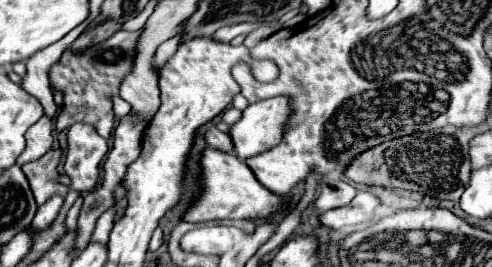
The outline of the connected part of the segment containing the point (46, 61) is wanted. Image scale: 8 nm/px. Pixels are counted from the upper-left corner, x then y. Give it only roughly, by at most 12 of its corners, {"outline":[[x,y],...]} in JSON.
{"outline":[[88,23],[26,61],[22,87],[54,117],[48,71]]}

